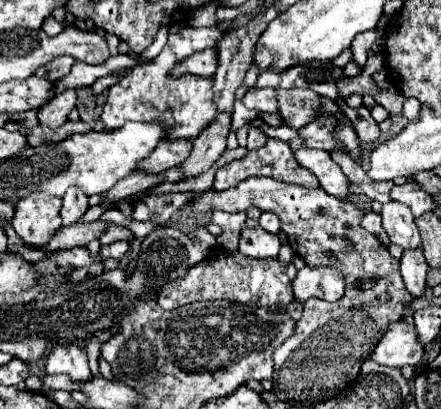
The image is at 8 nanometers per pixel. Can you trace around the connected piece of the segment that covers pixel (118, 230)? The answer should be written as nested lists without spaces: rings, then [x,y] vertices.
[[[111,224],[102,233],[99,241],[101,245],[109,245],[119,240],[129,241],[132,237],[133,234],[127,227]]]

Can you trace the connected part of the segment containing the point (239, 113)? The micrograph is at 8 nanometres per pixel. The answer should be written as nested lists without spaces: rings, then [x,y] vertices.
[[[240,86],[236,90],[236,104],[234,104],[234,114],[232,114],[232,130],[238,130],[242,126],[246,126],[248,122],[252,122],[254,118],[258,118],[259,112],[256,110],[248,110],[244,104],[242,104],[242,98],[244,94],[248,92],[246,86]]]

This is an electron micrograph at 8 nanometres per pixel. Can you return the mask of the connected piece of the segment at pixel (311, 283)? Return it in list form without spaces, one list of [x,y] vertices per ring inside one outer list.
[[[308,268],[298,270],[294,282],[294,300],[304,304],[308,298],[322,298],[336,302],[344,294],[344,278],[336,268]]]

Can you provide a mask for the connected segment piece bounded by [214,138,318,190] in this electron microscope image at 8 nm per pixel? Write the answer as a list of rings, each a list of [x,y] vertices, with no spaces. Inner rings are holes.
[[[270,138],[262,148],[258,150],[250,150],[244,158],[240,160],[234,160],[230,164],[226,164],[224,168],[220,168],[216,172],[216,180],[214,180],[214,188],[216,190],[228,190],[236,184],[240,184],[242,180],[246,178],[252,178],[252,176],[270,176],[274,180],[282,180],[282,182],[288,182],[288,184],[298,184],[298,186],[306,186],[306,188],[318,188],[318,180],[316,176],[302,168],[296,160],[294,160],[294,154],[290,150],[290,146],[282,140],[276,140],[276,138]]]

